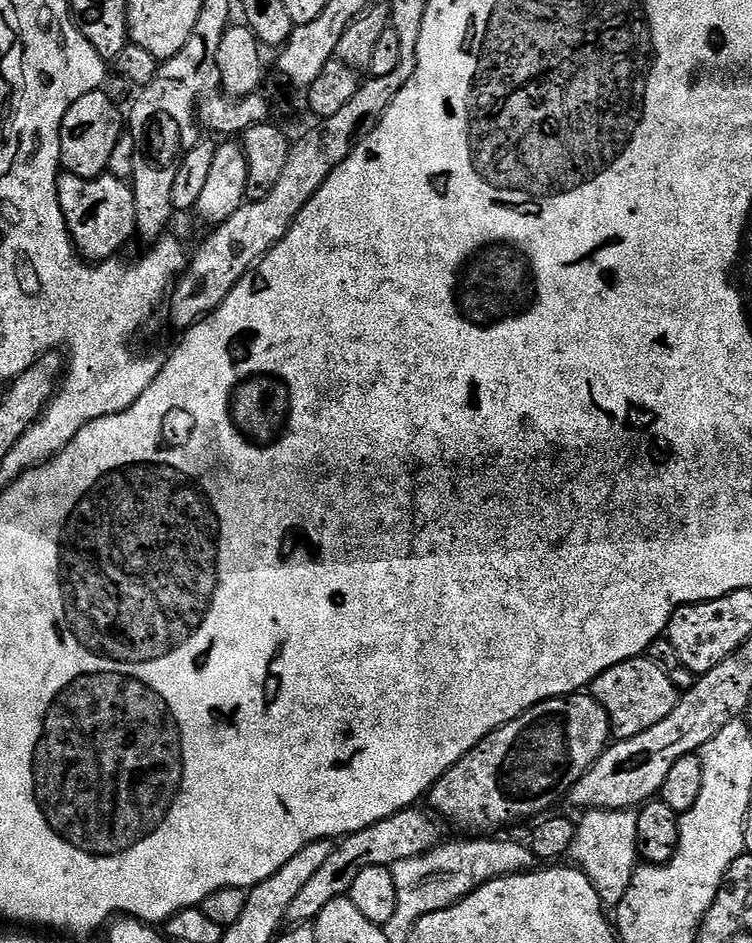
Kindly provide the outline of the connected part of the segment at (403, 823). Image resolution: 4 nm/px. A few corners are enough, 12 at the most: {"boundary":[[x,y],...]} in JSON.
{"boundary":[[420,806],[343,837],[290,902],[314,922],[370,866],[421,856],[442,840]]}

